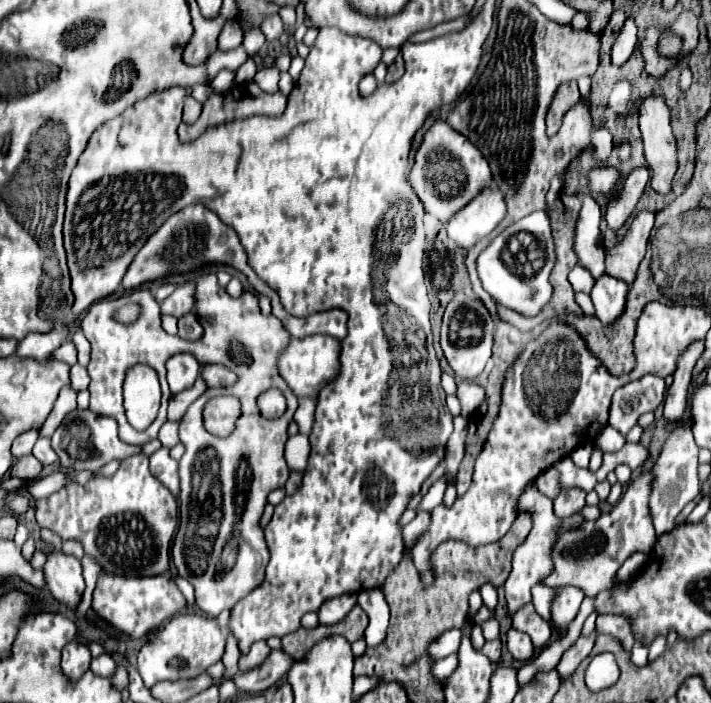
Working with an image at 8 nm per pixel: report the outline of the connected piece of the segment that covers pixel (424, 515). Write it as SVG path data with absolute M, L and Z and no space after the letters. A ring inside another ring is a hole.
M418 512L413 521L403 527L402 537L407 548L412 548L430 524L430 512Z

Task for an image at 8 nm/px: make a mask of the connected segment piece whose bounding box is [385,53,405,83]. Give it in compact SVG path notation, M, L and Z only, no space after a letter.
M399 53L394 62L387 68L386 83L397 81L404 74L404 71L404 60L402 54Z

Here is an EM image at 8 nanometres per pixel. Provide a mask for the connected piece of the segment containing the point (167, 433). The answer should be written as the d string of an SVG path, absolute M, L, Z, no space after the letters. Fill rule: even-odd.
M165 422L159 430L159 440L165 448L173 448L175 444L179 444L179 438L177 438L177 424L175 422Z

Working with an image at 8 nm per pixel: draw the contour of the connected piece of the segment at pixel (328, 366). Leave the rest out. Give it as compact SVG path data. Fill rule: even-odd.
M307 336L307 338L291 338L289 346L281 352L281 358L277 358L277 368L281 370L281 378L289 384L289 388L299 398L317 398L319 390L335 378L339 372L339 340L331 336Z

